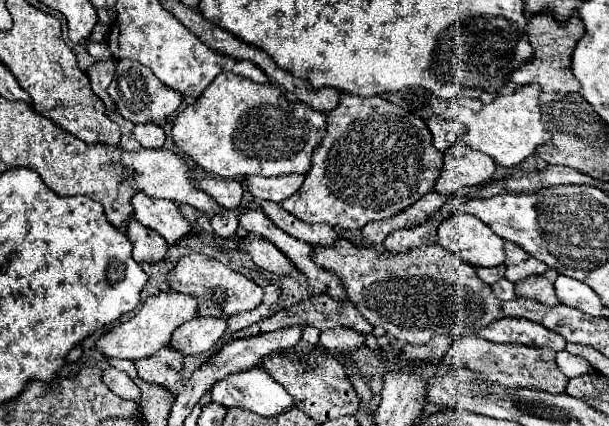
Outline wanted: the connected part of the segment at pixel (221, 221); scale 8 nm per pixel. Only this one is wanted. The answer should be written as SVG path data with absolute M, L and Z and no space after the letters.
M228 211L226 215L214 215L210 219L210 225L214 229L214 233L220 239L230 239L234 237L234 231L238 227L238 219L236 219L236 211Z

